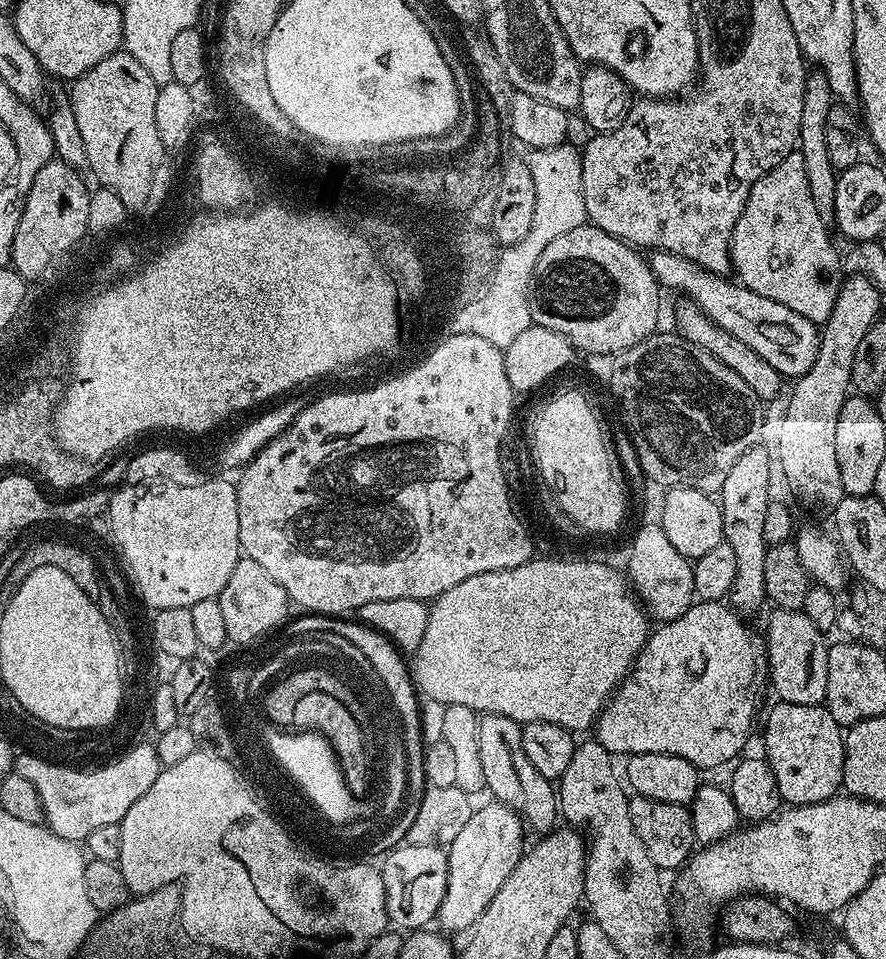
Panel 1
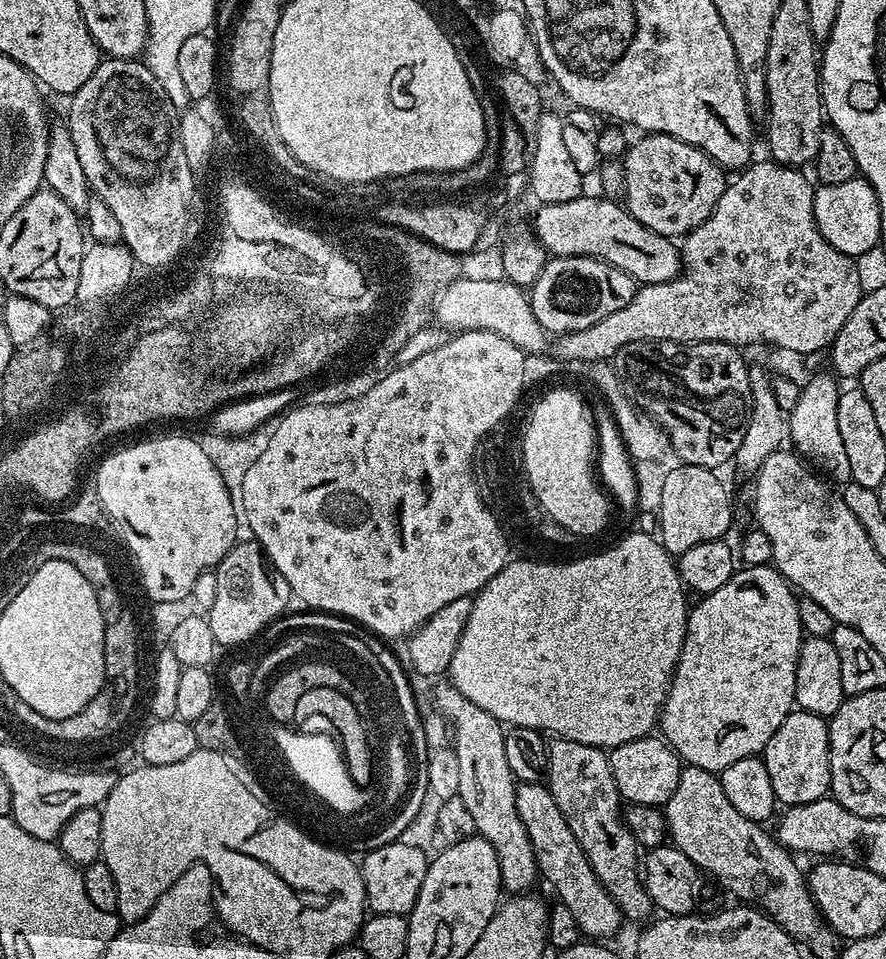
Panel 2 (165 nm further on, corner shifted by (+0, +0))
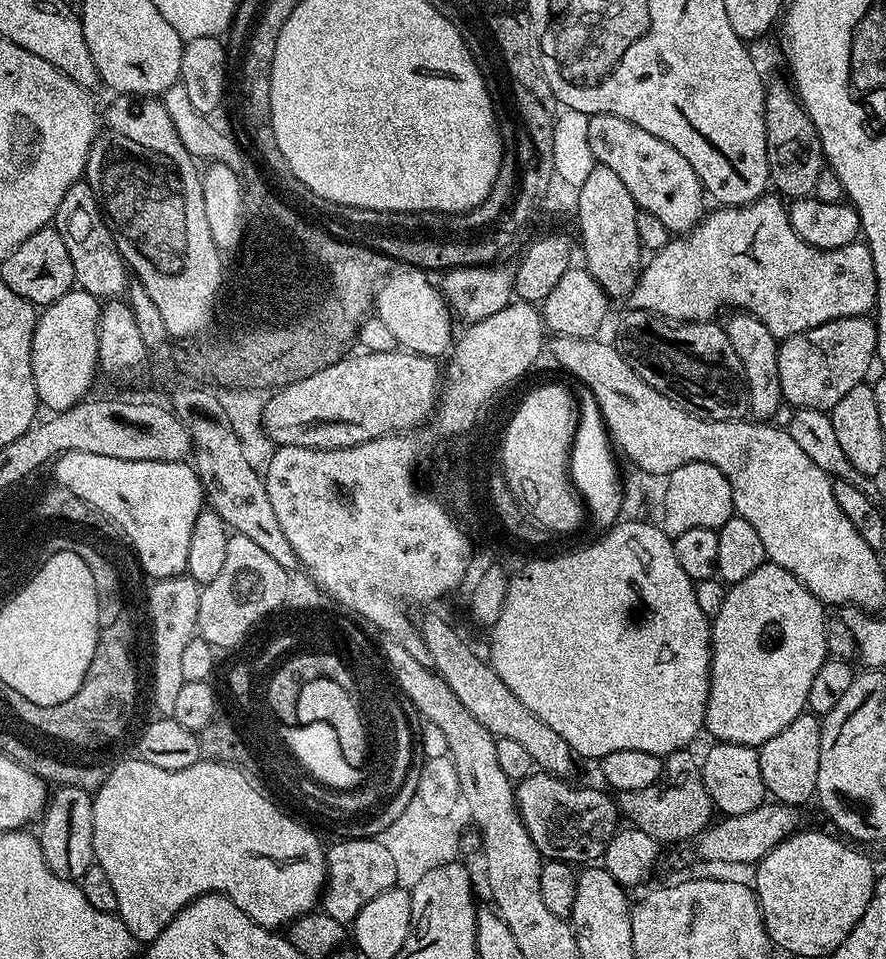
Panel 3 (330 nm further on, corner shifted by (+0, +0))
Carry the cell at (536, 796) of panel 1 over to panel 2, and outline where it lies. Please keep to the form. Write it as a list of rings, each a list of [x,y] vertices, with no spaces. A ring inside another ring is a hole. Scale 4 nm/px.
[[[517,783],[516,800],[518,818],[529,836],[539,875],[548,879],[549,886],[556,891],[555,899],[574,914],[585,937],[596,942],[607,941],[607,936],[614,935],[622,925],[620,907],[606,894],[602,882],[598,882],[598,874],[594,874],[582,846],[578,846],[578,838],[566,826],[566,818],[562,818],[562,810],[558,810],[558,802],[554,802],[547,783]]]

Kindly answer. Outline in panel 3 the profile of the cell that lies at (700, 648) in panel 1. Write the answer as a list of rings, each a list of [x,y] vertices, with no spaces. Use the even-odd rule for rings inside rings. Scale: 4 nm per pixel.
[[[771,562],[742,578],[742,582],[731,585],[727,591],[716,616],[714,612],[710,620],[712,677],[704,728],[713,736],[713,741],[759,749],[761,744],[770,742],[774,734],[786,730],[794,718],[805,715],[810,686],[824,661],[829,659],[826,646],[829,617],[824,616],[825,605],[793,573]]]

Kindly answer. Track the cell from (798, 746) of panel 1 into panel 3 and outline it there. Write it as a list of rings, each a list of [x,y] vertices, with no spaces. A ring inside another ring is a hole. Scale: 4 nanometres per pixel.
[[[805,714],[794,718],[786,730],[774,734],[770,742],[761,744],[760,765],[762,766],[762,782],[764,791],[773,801],[793,806],[804,806],[816,795],[818,782],[818,754],[820,753],[821,717]]]

